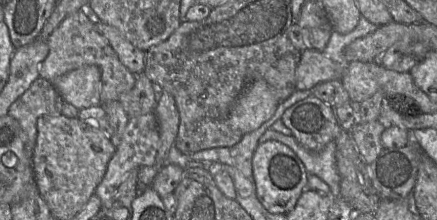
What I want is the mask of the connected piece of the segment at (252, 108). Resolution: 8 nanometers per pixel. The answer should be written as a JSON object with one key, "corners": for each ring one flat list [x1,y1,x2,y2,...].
{"corners":[[263,79,256,80,238,97,230,112,228,125,242,134,249,133,268,121,278,104,267,82]]}

